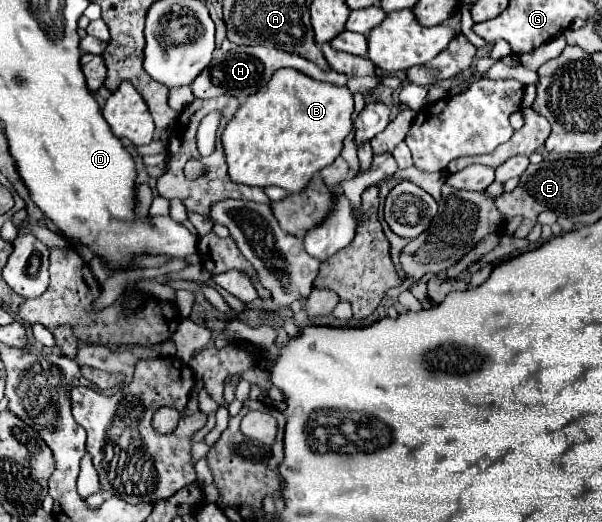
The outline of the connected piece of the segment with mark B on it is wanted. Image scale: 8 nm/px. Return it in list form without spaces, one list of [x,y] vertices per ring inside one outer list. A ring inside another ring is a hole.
[[[281,68],[269,80],[265,88],[257,94],[251,94],[245,104],[241,104],[235,116],[227,122],[221,142],[225,150],[225,160],[229,166],[229,176],[237,184],[245,186],[279,186],[289,194],[305,190],[317,172],[333,164],[341,154],[343,140],[351,132],[351,114],[353,114],[353,94],[347,86],[333,86],[327,82],[317,82],[299,70]]]

